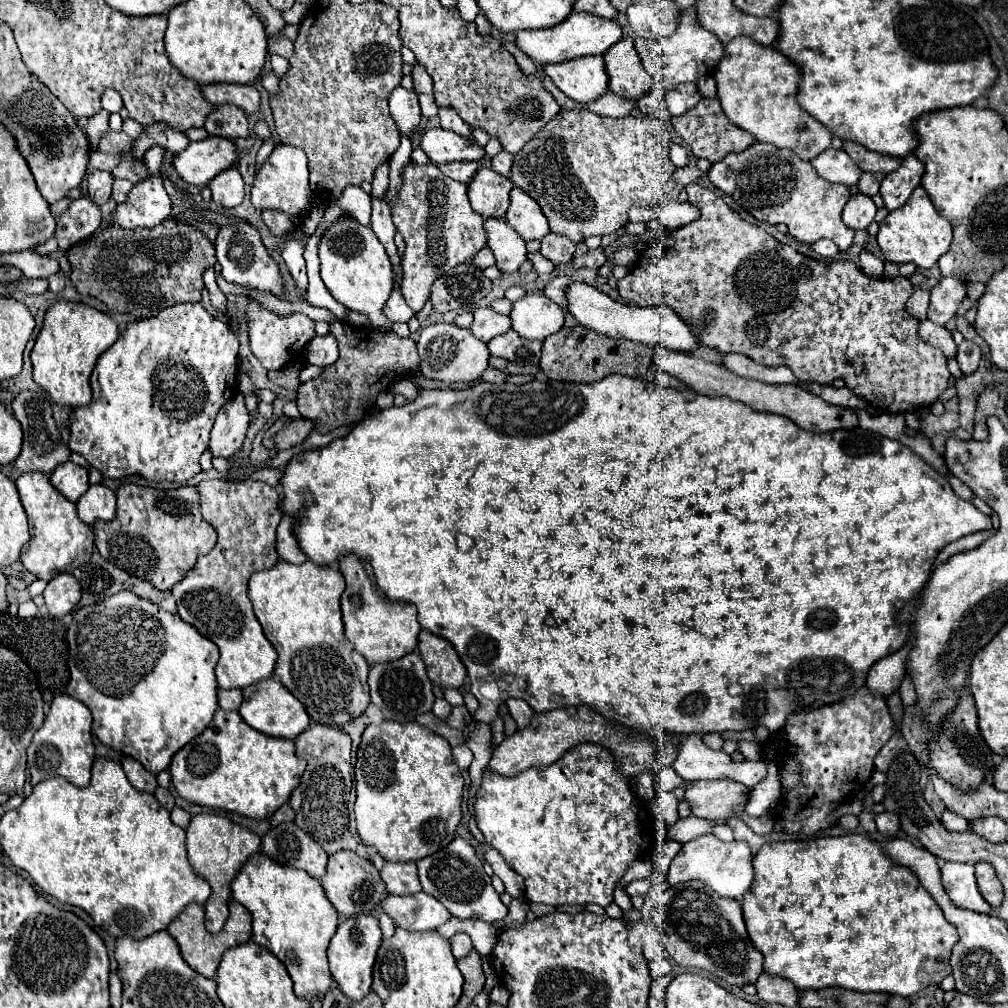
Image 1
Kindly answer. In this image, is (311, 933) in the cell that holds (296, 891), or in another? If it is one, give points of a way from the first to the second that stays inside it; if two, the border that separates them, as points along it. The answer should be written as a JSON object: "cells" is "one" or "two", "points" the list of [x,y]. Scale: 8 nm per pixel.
{"cells":"one","points":[[308,912]]}

